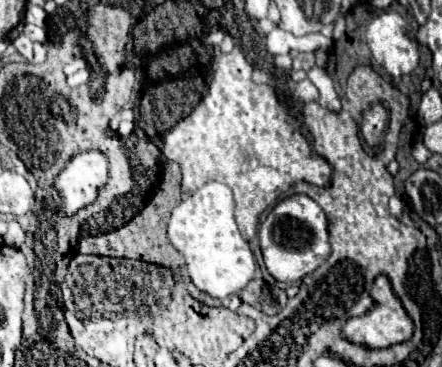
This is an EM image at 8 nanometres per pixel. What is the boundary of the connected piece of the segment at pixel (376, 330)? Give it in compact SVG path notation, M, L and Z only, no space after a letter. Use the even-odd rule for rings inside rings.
M371 292L375 306L359 318L349 318L343 334L349 342L365 348L389 348L413 336L413 322L399 298L391 300L387 292Z

